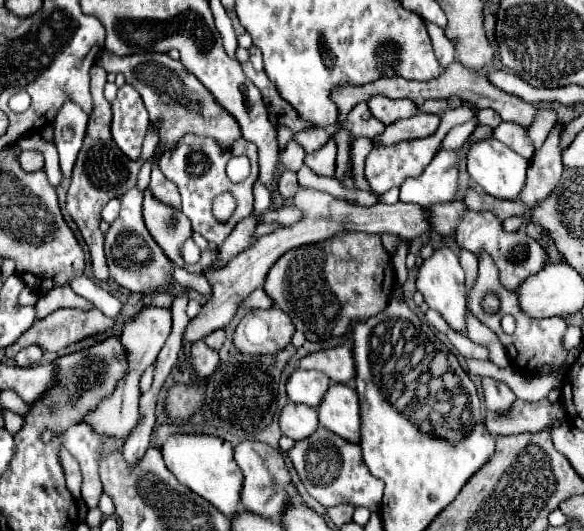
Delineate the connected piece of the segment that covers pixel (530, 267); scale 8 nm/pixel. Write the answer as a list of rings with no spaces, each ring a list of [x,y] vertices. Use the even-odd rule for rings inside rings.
[[[466,209],[458,229],[456,229],[456,239],[462,247],[466,247],[472,253],[478,253],[480,249],[488,251],[492,255],[492,259],[496,261],[498,269],[500,269],[500,281],[506,289],[516,289],[526,277],[538,273],[540,269],[544,269],[550,259],[546,249],[534,241],[532,237],[524,235],[524,233],[506,233],[502,229],[498,229],[498,219],[492,217],[492,213],[476,213]]]

